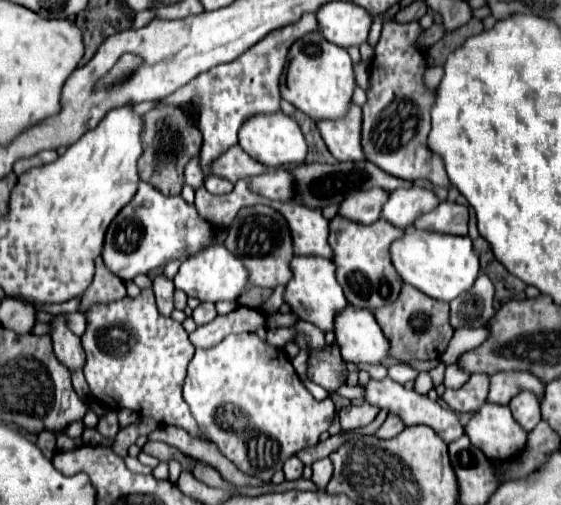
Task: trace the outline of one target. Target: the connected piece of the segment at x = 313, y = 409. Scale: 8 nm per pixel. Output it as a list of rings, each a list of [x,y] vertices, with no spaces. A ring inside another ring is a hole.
[[[256,333],[228,335],[220,345],[208,351],[198,349],[188,365],[184,401],[190,405],[200,429],[218,445],[222,455],[242,473],[262,481],[270,481],[288,457],[304,447],[316,445],[318,437],[328,431],[336,415],[334,401],[330,397],[316,401],[300,383],[288,355],[284,355],[282,349],[264,343]],[[226,403],[234,403],[234,407],[246,415],[246,427],[238,427],[236,421],[230,425],[224,423],[222,427],[230,429],[224,433],[230,435],[218,435],[216,409]]]

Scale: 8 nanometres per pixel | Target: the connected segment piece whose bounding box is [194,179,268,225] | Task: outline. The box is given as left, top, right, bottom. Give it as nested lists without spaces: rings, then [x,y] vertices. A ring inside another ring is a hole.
[[[240,179],[234,185],[232,193],[228,195],[212,195],[204,187],[200,187],[196,191],[196,201],[194,201],[196,209],[200,211],[200,215],[204,215],[204,219],[212,219],[212,223],[224,223],[224,225],[230,225],[242,207],[256,205],[256,203],[268,205],[268,199],[260,199],[260,195],[252,195],[252,191],[248,191],[246,179]]]

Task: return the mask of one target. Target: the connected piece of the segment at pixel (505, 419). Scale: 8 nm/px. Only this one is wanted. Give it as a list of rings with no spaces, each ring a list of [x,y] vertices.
[[[484,403],[470,423],[466,425],[474,447],[484,451],[492,463],[496,459],[512,459],[520,447],[524,447],[528,433],[514,421],[512,413],[504,405]]]

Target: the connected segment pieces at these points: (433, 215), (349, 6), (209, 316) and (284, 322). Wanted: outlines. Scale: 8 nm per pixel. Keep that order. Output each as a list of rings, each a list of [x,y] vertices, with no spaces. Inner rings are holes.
[[[442,201],[430,213],[420,215],[414,221],[414,227],[426,231],[450,233],[450,235],[468,235],[468,209],[458,203]]]
[[[332,1],[318,9],[320,33],[338,47],[362,45],[368,39],[372,15],[350,1]]]
[[[200,303],[200,307],[196,307],[194,313],[192,313],[196,325],[206,325],[206,323],[210,323],[212,319],[216,319],[216,315],[218,315],[218,313],[216,313],[216,309],[214,309],[212,303]]]
[[[277,312],[275,314],[267,316],[266,326],[268,329],[276,329],[279,327],[291,327],[298,320],[298,317],[296,317],[296,315],[294,315],[294,313],[292,312],[286,314]]]

